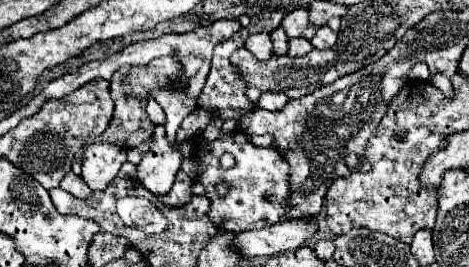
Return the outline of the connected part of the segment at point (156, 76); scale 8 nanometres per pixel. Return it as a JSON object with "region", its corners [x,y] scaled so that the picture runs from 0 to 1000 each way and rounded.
{"region":[[[339,213],[309,251],[258,251],[232,303],[237,371],[245,386],[241,446],[237,446],[232,476],[215,506],[190,521],[190,536],[237,528],[241,543],[258,543],[262,558],[279,558],[279,551],[292,551],[296,536],[313,528],[326,506],[326,461],[309,431],[309,386],[313,386],[313,363],[322,348],[318,333],[360,326],[369,311],[369,296],[377,288],[377,258],[382,251],[377,251],[377,228],[369,213]]]}

